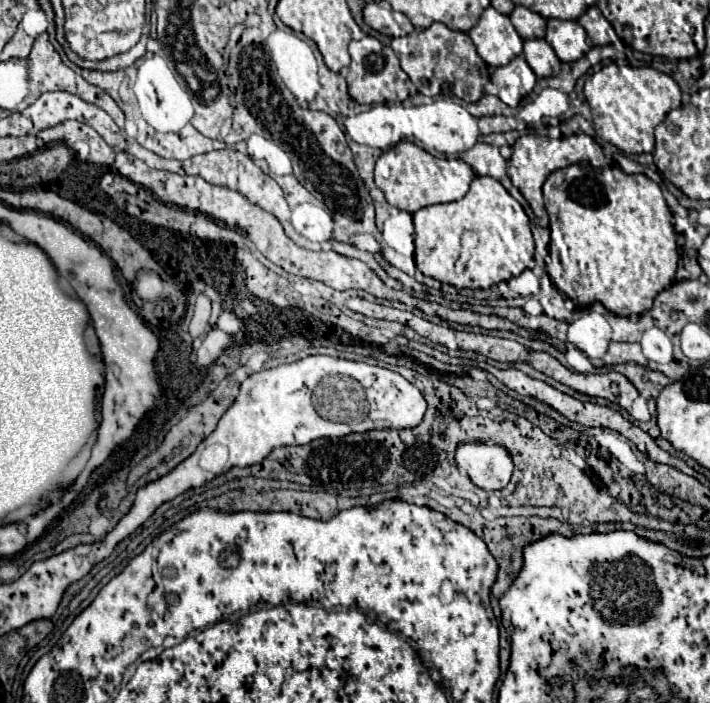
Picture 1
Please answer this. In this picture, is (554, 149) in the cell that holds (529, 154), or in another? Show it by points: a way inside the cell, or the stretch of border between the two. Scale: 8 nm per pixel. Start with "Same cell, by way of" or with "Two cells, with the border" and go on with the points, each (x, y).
Same cell, by way of (545, 159)

